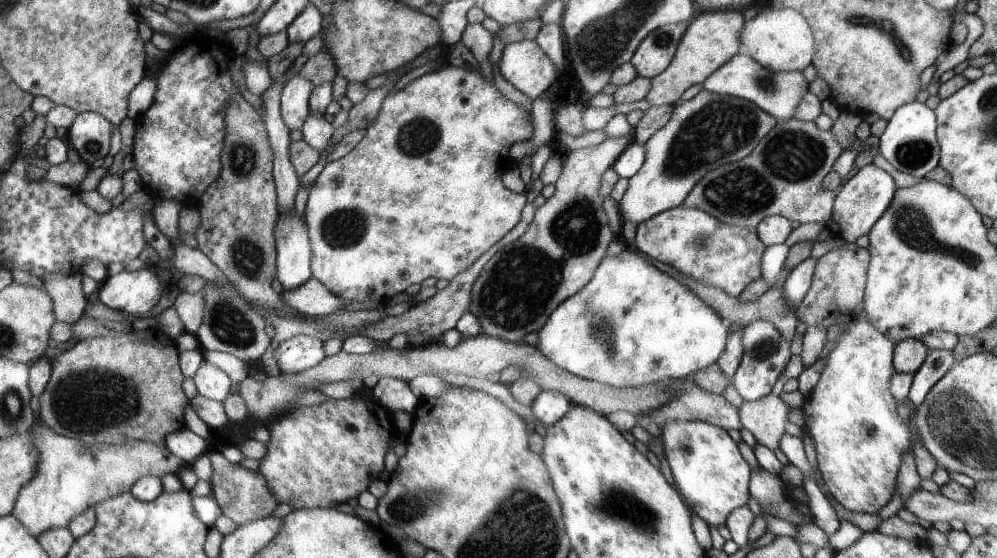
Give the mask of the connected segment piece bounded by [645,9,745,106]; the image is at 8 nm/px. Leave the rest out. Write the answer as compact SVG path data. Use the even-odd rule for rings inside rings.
M735 10L704 11L697 14L688 25L687 32L679 42L674 60L658 77L651 78L651 89L645 96L650 104L675 105L691 85L704 82L716 69L740 52L740 36L744 30L744 15Z

